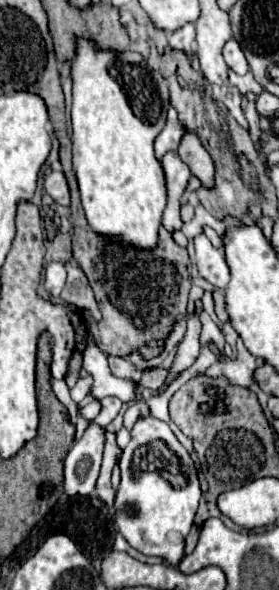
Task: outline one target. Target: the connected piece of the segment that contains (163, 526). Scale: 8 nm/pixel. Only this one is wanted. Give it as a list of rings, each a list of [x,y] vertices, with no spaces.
[[[140,418],[134,424],[132,440],[120,456],[122,482],[116,492],[114,524],[126,542],[146,556],[160,556],[178,564],[184,556],[184,538],[192,528],[198,500],[202,496],[196,466],[166,422]]]

